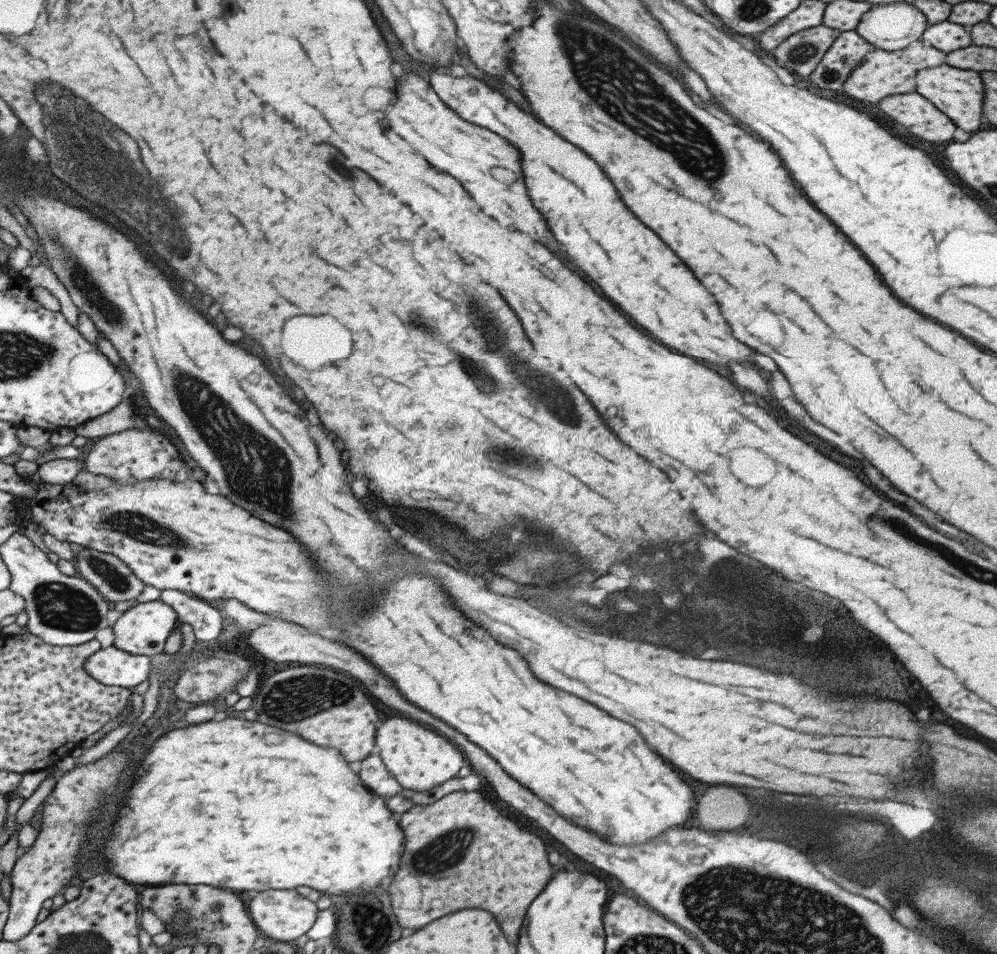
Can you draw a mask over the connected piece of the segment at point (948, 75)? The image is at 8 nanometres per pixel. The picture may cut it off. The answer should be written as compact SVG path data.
M945 64L937 68L927 68L919 70L915 74L915 92L927 98L939 112L943 112L957 128L965 132L975 132L979 130L979 114L981 114L981 82L979 74L971 70L959 70L959 68L949 68Z

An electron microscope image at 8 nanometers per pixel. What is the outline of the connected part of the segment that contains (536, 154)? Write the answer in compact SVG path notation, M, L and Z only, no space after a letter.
M435 68L429 70L427 78L438 99L457 116L498 134L521 154L523 184L529 190L533 208L545 218L549 232L563 246L569 260L629 318L659 342L685 356L703 358L719 366L725 366L727 360L749 362L745 356L751 350L731 338L729 326L721 318L713 296L679 258L625 208L613 184L585 152L559 138L527 112L521 112L513 102L479 79L451 76Z

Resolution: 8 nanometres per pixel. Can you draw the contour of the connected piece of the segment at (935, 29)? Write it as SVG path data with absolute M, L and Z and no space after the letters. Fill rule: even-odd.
M947 19L935 24L927 24L921 33L921 40L929 42L933 48L943 50L943 52L951 52L951 50L957 50L957 48L971 44L968 28L949 22Z

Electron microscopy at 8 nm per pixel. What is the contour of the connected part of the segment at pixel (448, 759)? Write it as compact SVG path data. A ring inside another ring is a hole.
M387 718L375 729L375 754L379 756L389 774L403 789L423 791L444 783L457 775L466 761L463 752L445 736L435 730L427 730L420 722Z

